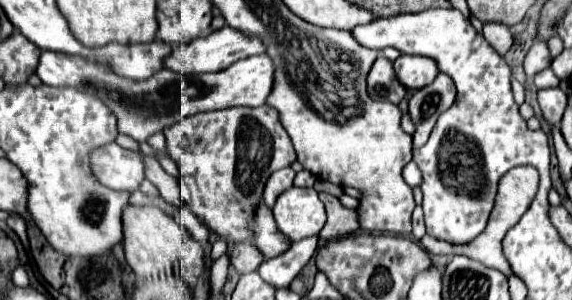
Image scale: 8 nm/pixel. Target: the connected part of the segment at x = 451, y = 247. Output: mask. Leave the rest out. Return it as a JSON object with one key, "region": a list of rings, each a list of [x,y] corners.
{"region":[[[518,166],[509,170],[507,176],[501,178],[499,182],[499,194],[497,194],[497,200],[493,210],[490,214],[487,228],[481,236],[477,236],[475,240],[471,240],[469,244],[451,244],[451,242],[445,242],[445,240],[437,240],[433,236],[423,236],[419,242],[421,246],[429,252],[429,254],[463,254],[471,260],[477,260],[489,268],[495,268],[499,272],[503,272],[505,276],[511,274],[511,268],[505,260],[502,252],[502,240],[507,233],[507,231],[512,228],[521,216],[526,212],[527,208],[530,206],[535,194],[537,193],[539,185],[539,174],[538,171],[532,166]]]}

